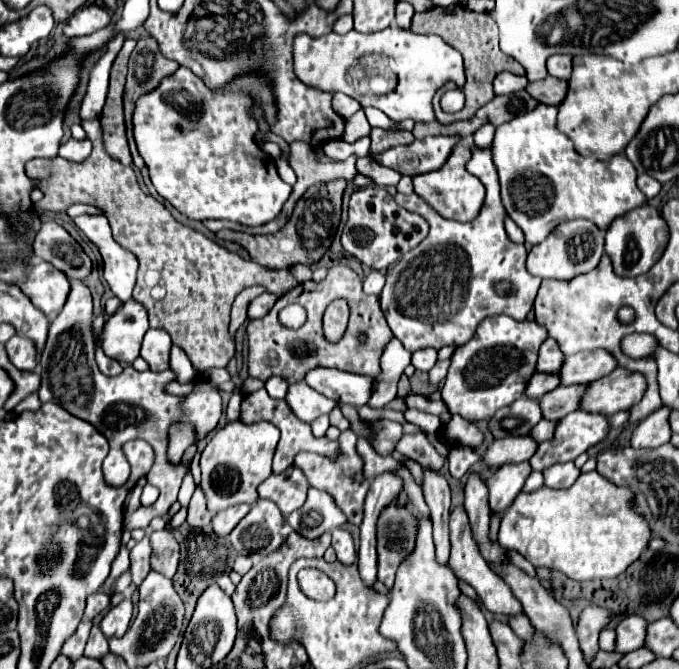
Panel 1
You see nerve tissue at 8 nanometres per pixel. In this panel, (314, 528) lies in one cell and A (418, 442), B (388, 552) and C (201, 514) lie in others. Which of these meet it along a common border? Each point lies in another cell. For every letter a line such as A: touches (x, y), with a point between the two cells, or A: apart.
A: apart
B: apart
C: apart

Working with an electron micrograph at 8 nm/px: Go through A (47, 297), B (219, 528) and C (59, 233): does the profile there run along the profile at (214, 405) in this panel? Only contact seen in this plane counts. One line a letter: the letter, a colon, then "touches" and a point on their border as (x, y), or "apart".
A: touches (65, 301)
B: apart
C: touches (76, 278)

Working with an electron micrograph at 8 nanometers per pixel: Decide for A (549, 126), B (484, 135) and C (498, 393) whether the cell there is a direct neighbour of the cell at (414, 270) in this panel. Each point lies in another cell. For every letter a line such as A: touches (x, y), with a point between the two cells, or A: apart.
A: touches (498, 181)
B: touches (480, 148)
C: touches (486, 318)

